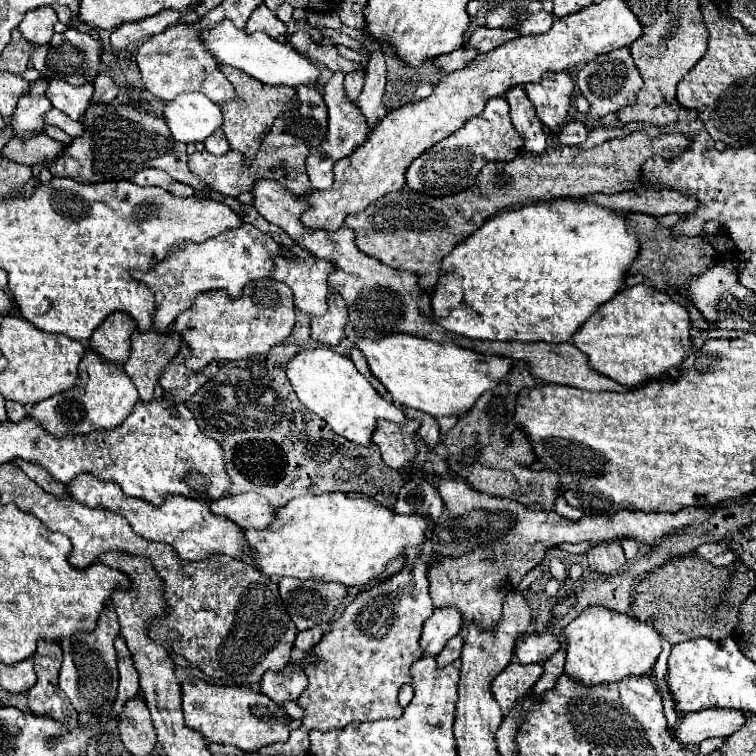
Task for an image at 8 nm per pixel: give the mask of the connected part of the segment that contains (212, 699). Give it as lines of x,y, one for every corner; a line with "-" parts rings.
197,679
181,683
181,691
183,691
185,725
189,729
199,731
211,743
229,743
243,749
245,753
257,753
257,749
277,741
287,741
289,737
287,729
289,717
285,709
273,703
263,693
253,691
251,687
245,685
221,687

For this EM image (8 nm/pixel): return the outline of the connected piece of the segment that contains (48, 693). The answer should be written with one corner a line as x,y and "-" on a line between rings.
41,639
37,643
37,651
33,655
37,683
29,689
29,707
35,715
53,717
55,721
65,723
67,729
73,729
77,727
77,711
57,687
61,653
63,651
57,641

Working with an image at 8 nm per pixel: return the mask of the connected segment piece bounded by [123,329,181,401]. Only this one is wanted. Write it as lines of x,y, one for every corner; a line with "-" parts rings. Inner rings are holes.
135,331
131,337
131,355
123,365
133,379
141,401
153,399
153,387
159,381
167,361
175,357
181,347
179,333

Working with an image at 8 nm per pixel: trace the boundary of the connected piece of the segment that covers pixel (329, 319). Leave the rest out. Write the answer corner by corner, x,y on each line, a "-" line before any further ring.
329,293
327,313
321,317
313,317
311,321
311,337
327,347
339,345
347,321
347,307
339,293

